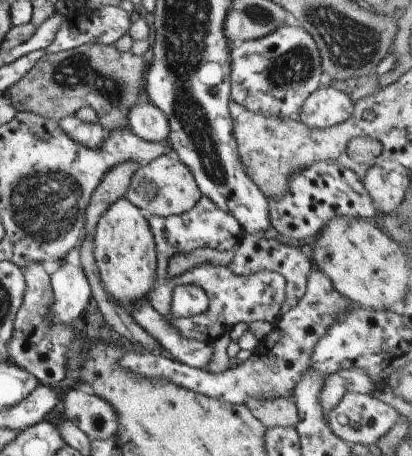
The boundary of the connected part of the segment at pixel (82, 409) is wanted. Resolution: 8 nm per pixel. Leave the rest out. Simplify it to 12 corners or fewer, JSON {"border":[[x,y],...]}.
{"border":[[71,389],[65,418],[90,439],[116,438],[113,407],[95,394]]}

